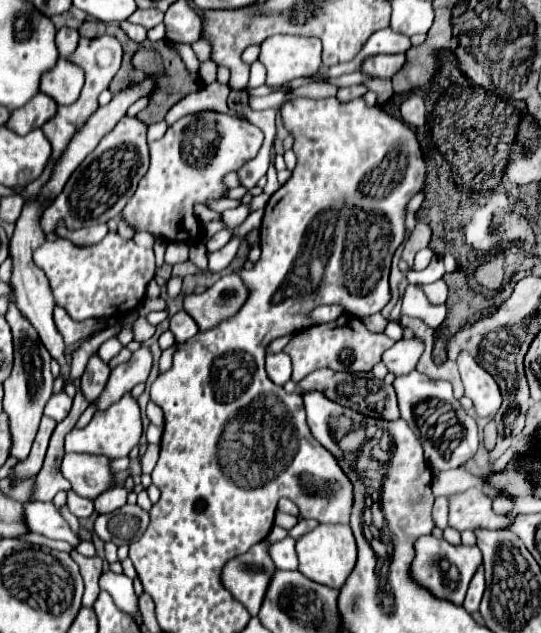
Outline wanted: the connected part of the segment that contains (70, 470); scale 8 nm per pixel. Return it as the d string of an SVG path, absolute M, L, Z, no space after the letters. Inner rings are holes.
M67 453L61 463L61 473L71 483L71 489L77 495L91 501L115 487L111 459L103 455Z

